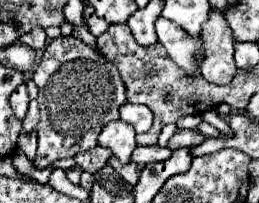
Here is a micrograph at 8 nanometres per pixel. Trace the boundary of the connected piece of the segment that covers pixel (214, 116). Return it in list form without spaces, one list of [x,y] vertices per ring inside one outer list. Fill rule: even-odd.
[[[210,109],[210,111],[206,111],[204,115],[202,115],[202,119],[204,121],[208,121],[210,125],[214,125],[220,133],[224,133],[224,135],[228,135],[230,133],[230,127],[228,127],[228,123],[218,115],[218,111],[216,109]]]

